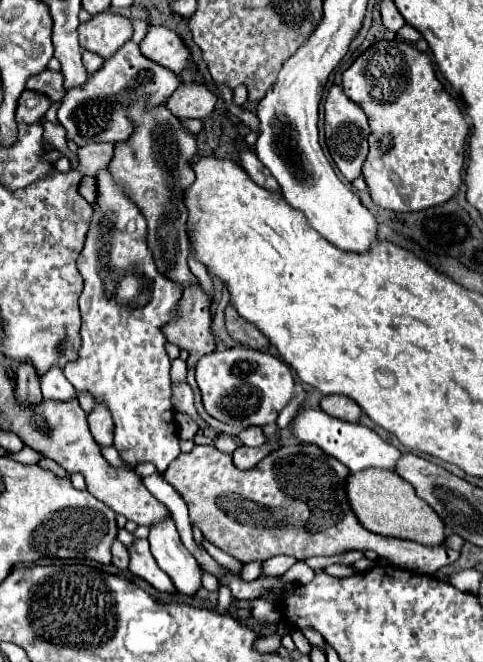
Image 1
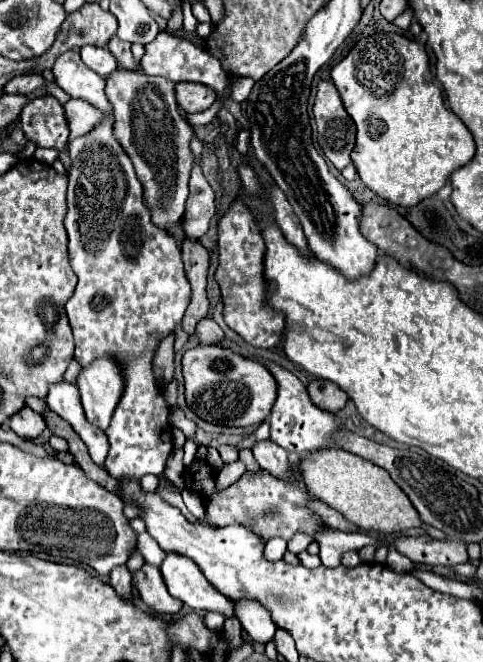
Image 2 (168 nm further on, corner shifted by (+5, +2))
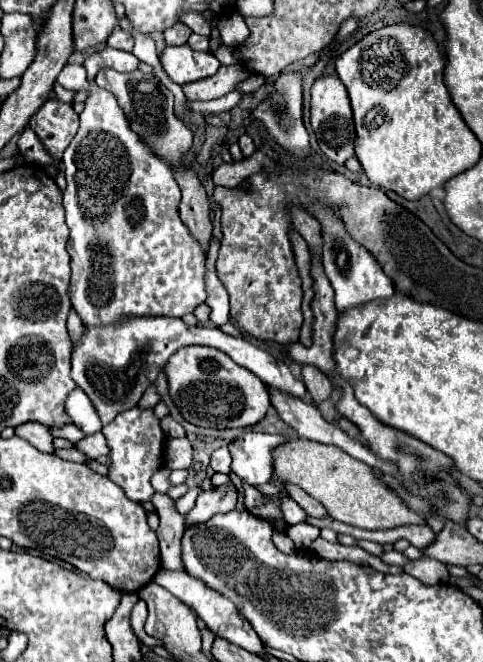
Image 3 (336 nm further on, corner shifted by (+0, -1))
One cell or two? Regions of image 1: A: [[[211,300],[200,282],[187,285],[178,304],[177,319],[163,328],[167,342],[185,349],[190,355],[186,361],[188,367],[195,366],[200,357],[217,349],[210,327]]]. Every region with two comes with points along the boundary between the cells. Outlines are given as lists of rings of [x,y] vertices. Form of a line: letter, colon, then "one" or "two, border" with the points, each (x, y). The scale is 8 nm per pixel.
A: one

